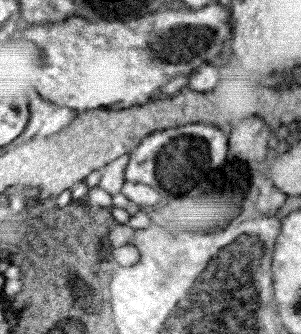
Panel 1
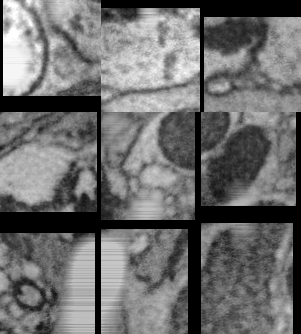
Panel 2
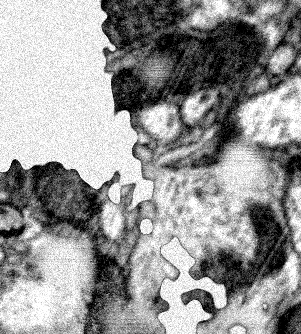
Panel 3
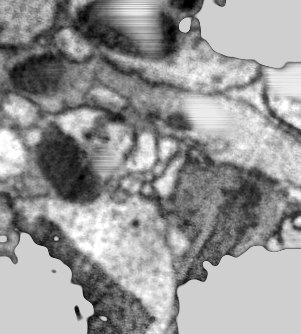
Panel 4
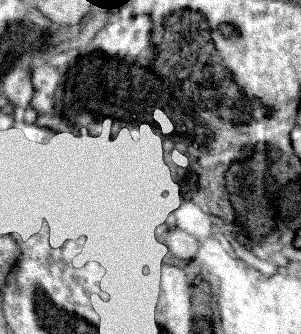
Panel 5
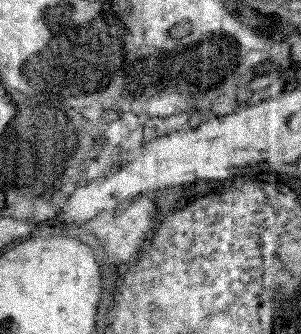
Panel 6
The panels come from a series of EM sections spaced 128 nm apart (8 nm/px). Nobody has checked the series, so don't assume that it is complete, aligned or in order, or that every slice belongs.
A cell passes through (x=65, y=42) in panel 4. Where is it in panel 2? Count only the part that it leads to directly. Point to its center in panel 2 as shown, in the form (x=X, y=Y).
(x=220, y=86)

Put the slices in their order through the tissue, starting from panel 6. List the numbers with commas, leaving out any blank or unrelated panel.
6, 5, 3, 4, 1, 2

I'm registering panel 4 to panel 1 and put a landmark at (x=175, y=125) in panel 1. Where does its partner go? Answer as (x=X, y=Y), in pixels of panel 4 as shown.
(x=109, y=105)

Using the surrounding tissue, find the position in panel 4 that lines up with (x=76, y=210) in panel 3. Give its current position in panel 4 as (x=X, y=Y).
(x=234, y=219)

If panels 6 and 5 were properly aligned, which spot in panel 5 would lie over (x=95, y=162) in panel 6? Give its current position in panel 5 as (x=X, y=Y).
(x=213, y=189)

